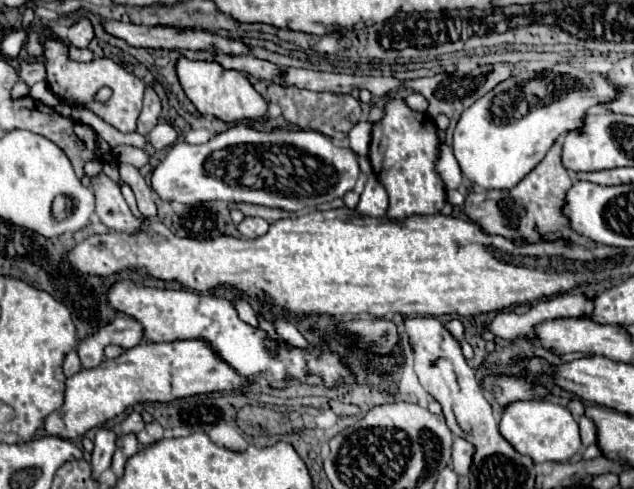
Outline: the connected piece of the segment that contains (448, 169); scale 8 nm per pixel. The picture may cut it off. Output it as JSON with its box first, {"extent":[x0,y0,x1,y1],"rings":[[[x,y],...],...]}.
{"extent":[434,144,462,190],"rings":[[[442,144],[438,150],[438,162],[434,164],[434,170],[438,170],[438,176],[442,178],[446,190],[458,190],[462,184],[462,172],[460,166],[450,150],[448,144]]]}

